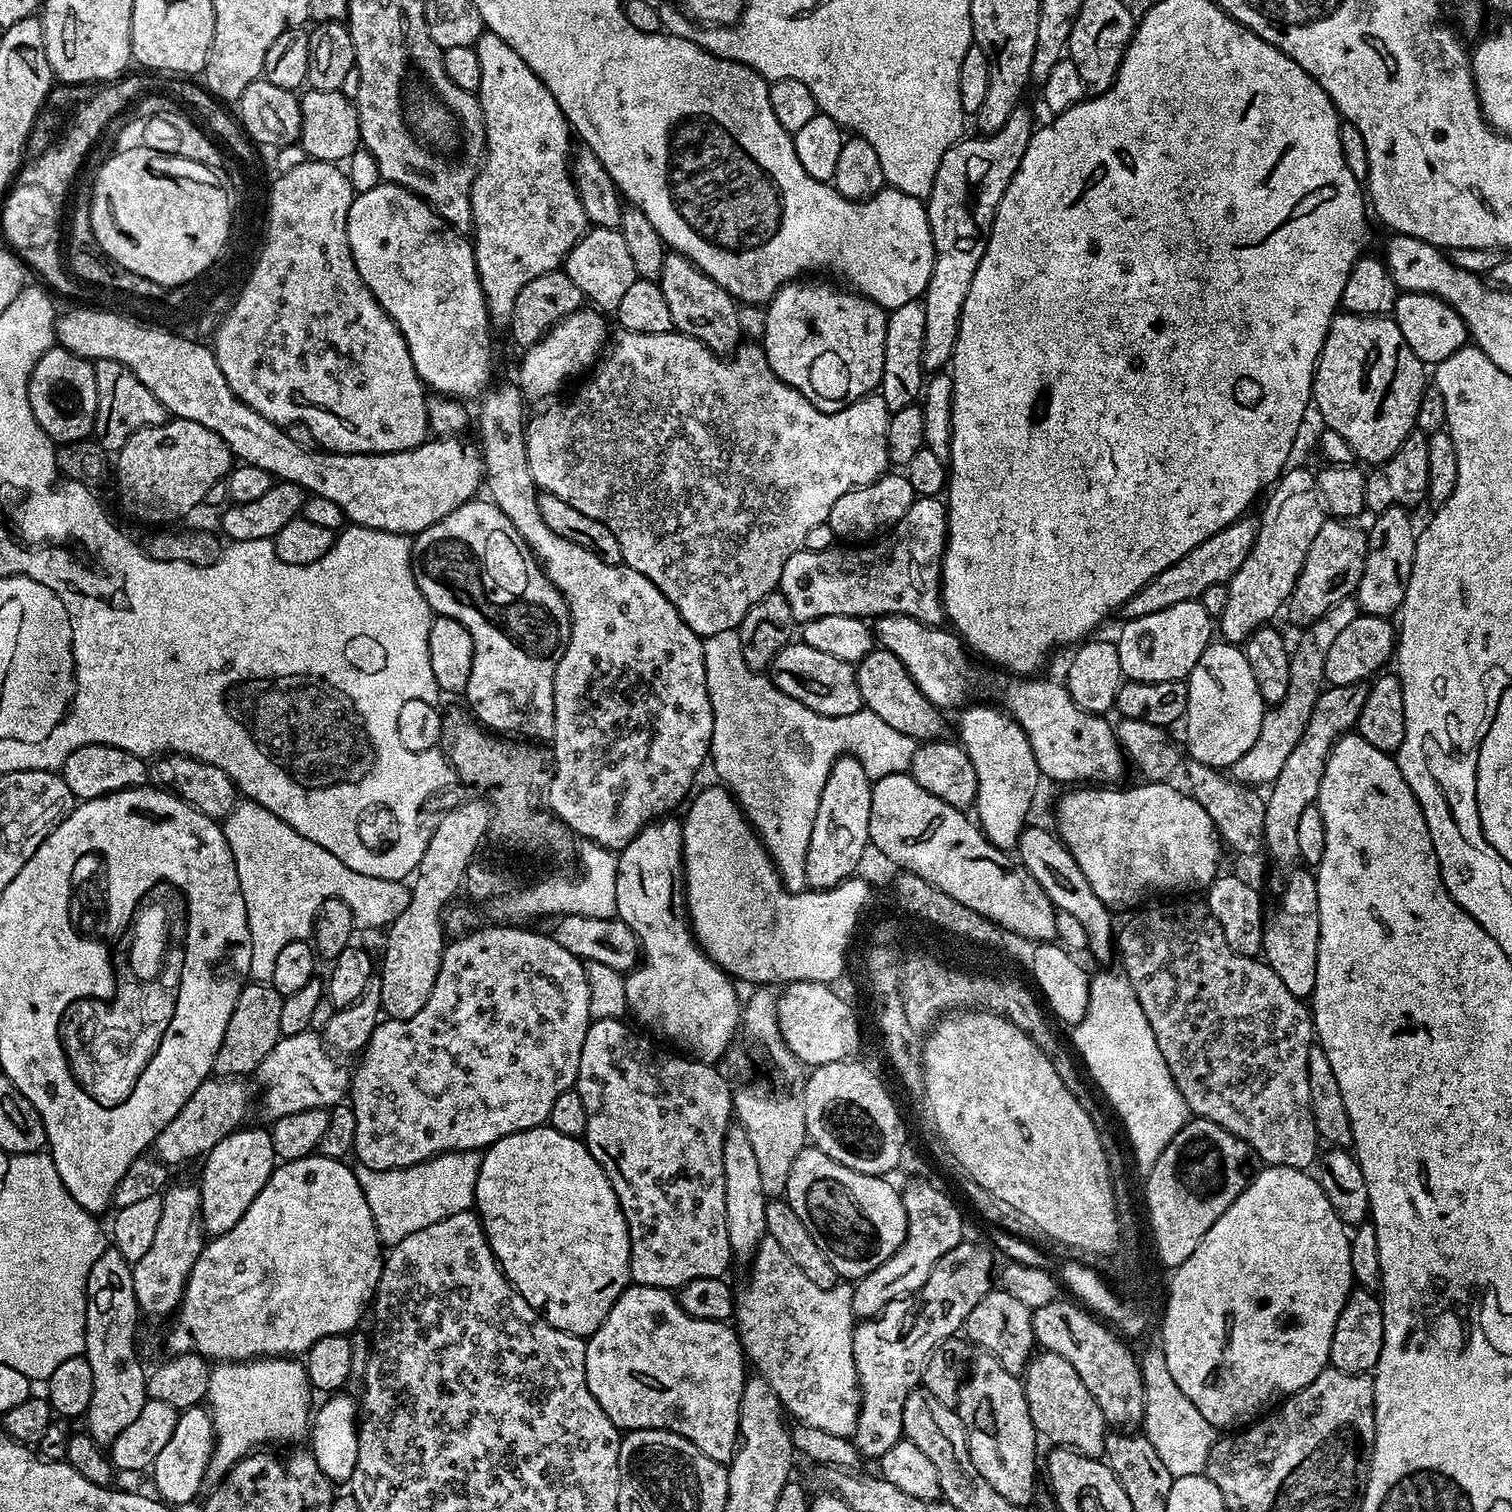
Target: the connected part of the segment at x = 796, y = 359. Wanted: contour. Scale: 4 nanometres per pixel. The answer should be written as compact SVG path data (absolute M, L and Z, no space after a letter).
M807 280L789 281L766 304L766 326L762 337L762 347L768 359L768 369L776 375L786 386L798 390L818 410L822 412L838 412L852 403L864 399L865 396L875 393L880 387L882 370L884 369L884 351L886 350L886 330L890 319L889 313L881 305L875 304L867 296L861 296L852 290L839 290L826 282L806 282Z

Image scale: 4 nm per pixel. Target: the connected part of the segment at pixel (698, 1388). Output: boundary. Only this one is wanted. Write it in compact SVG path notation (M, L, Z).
M633 1283L625 1288L624 1293L614 1302L614 1306L606 1314L602 1326L598 1326L598 1330L593 1336L587 1337L584 1345L586 1350L586 1386L590 1390L590 1394L594 1394L598 1406L602 1406L602 1410L606 1410L606 1418L610 1418L610 1422L615 1424L617 1428L621 1430L663 1428L664 1431L678 1434L682 1438L689 1440L694 1446L698 1446L698 1450L702 1450L702 1454L706 1454L706 1458L710 1458L719 1464L727 1465L738 1449L740 1399L744 1393L744 1382L746 1379L746 1371L744 1372L746 1352L742 1347L741 1337L737 1333L736 1337L727 1328L728 1326L727 1323L719 1320L703 1320L697 1316L691 1316L680 1305L679 1299L669 1289L651 1288L645 1284Z

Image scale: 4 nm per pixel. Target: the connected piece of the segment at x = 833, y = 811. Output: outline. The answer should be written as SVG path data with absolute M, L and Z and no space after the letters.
M840 756L826 778L826 786L818 802L818 814L810 830L806 858L807 887L812 890L830 890L833 885L853 875L869 847L870 802L873 777L866 774L862 762L854 756Z

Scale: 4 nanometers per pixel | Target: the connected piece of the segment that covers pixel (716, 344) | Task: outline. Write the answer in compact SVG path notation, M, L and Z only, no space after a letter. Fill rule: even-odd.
M668 254L660 268L658 283L666 298L666 306L670 308L675 331L694 337L717 354L731 353L741 343L742 333L736 317L737 301L691 260L679 254Z

